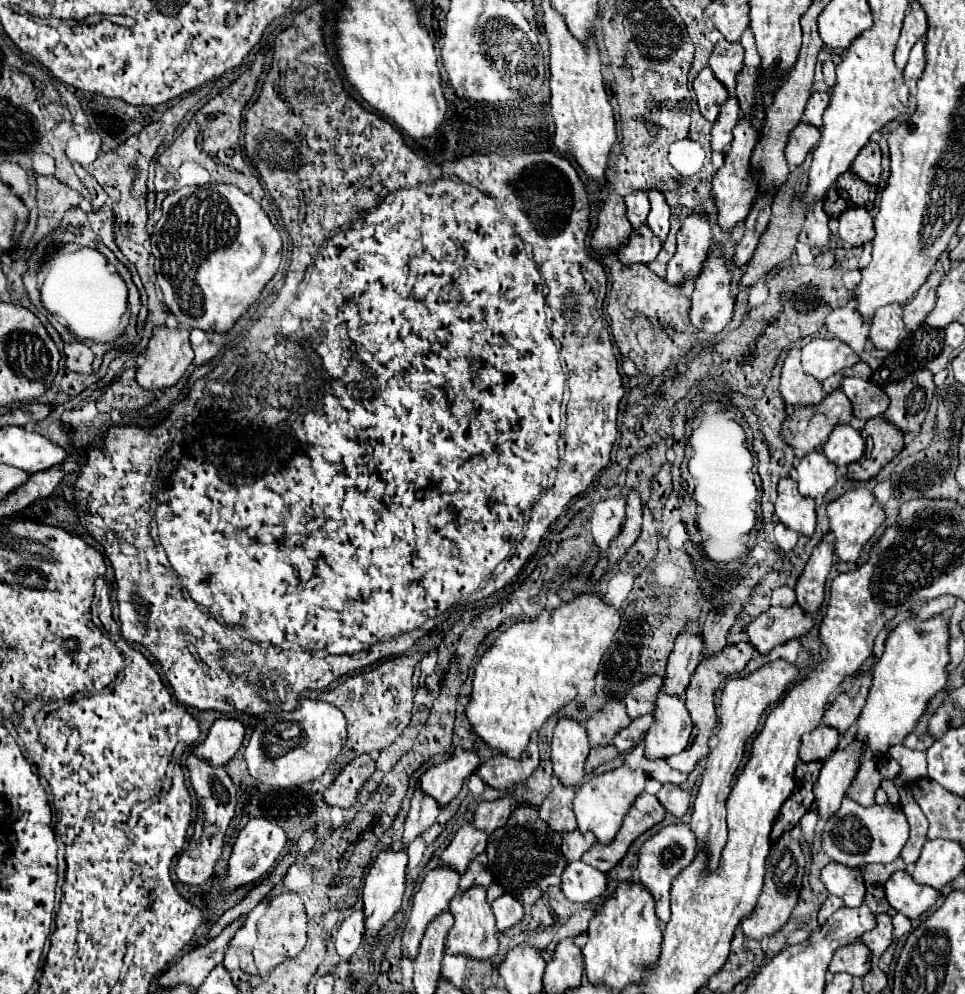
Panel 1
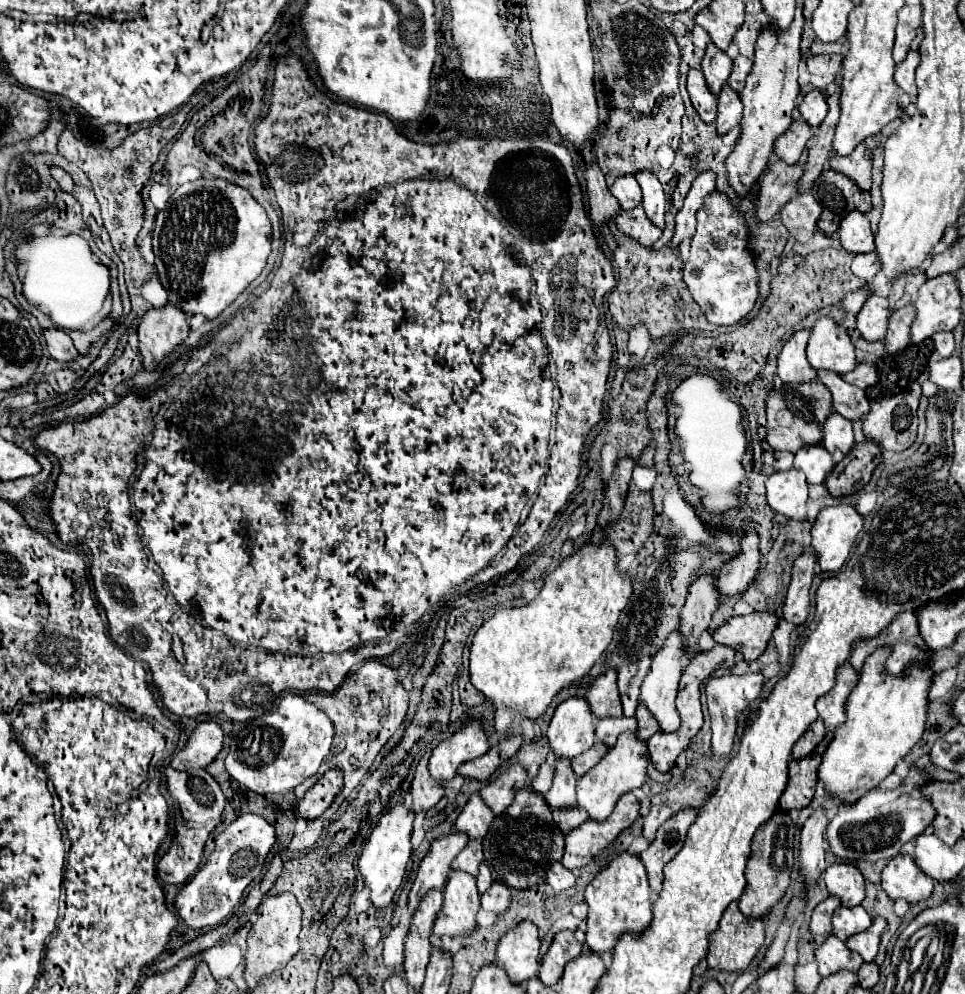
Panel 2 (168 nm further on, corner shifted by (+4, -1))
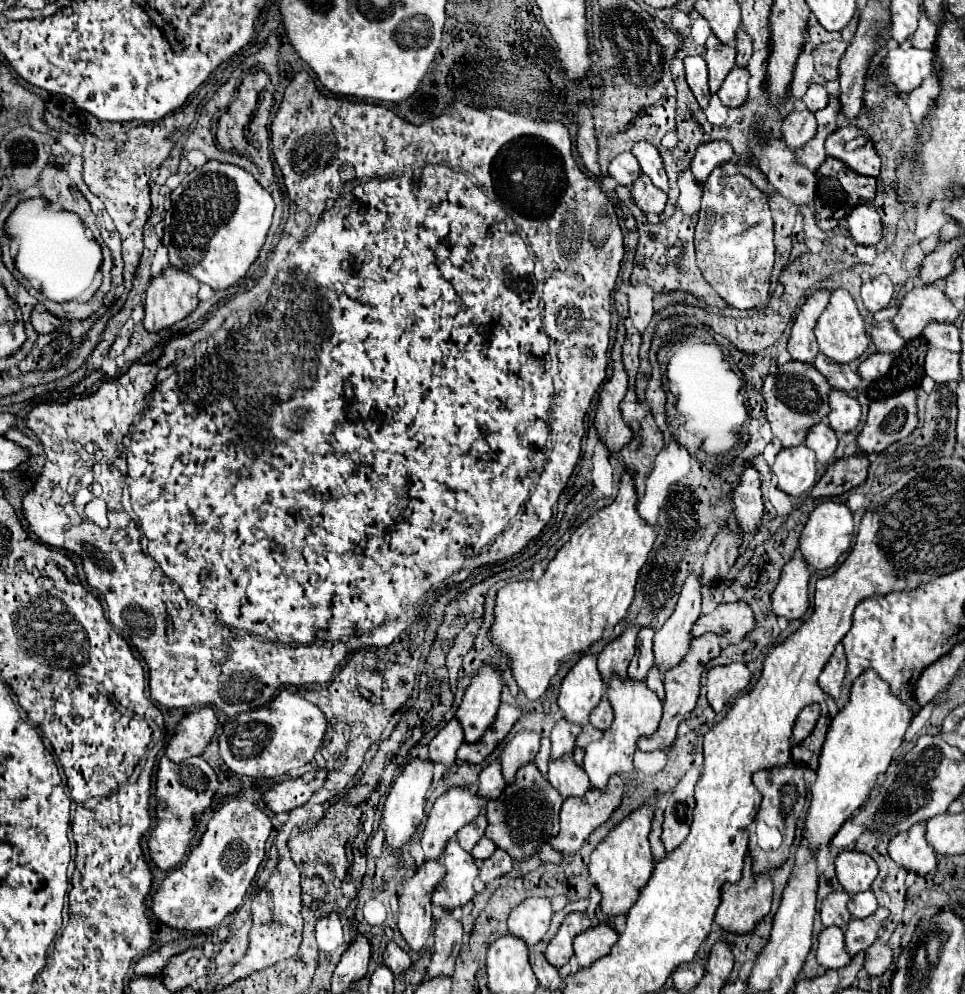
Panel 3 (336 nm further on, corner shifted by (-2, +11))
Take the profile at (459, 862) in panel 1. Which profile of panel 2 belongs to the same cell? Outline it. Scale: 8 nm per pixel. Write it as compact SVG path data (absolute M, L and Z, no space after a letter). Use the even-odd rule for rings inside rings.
M474 792L470 796L468 804L464 806L464 810L460 812L460 816L454 824L454 830L468 834L468 838L484 838L492 818L494 818L494 814L482 800L480 792Z

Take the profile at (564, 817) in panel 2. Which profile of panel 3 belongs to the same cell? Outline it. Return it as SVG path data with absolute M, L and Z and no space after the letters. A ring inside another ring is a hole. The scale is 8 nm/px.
M564 758L564 762L550 760L548 782L562 794L562 798L582 798L592 788L588 776L572 758Z

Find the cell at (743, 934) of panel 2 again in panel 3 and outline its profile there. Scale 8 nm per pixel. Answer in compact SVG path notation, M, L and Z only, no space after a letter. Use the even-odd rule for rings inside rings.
M746 858L744 864L744 878L732 886L724 886L724 894L722 894L722 902L716 910L714 922L720 930L730 932L730 934L738 934L738 936L746 936L750 934L756 924L770 912L772 906L772 880L768 874L762 876L754 876L752 868L750 868L750 858Z

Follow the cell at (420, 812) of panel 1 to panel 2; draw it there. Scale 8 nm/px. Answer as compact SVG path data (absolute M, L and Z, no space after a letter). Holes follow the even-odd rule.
M426 752L422 756L422 760L420 760L418 768L416 768L412 786L410 786L410 790L412 790L410 808L414 812L428 812L444 796L442 782L434 782L434 778L430 778L428 760L430 760L430 752Z

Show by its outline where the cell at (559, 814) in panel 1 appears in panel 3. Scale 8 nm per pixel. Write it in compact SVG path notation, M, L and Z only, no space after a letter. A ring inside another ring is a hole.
M558 720L554 730L552 730L552 758L560 760L566 754L572 754L574 744L576 744L576 736L580 734L580 726L572 726L570 722Z

